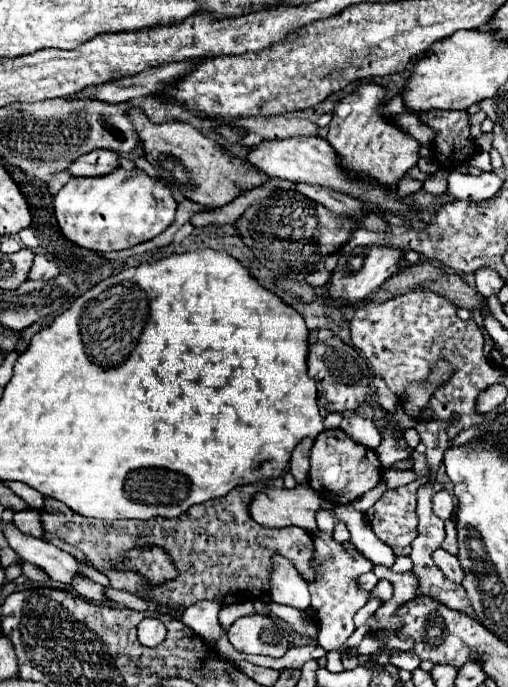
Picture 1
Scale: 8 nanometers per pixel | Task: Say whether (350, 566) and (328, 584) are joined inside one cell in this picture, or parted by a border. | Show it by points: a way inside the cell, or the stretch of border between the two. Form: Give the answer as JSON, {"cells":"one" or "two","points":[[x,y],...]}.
{"cells":"one","points":[[340,577]]}

